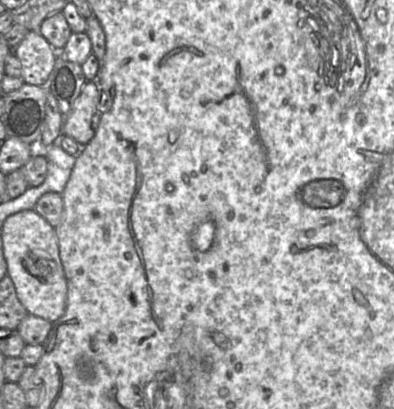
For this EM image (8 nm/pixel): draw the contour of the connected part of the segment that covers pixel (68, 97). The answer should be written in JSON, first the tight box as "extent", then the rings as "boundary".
{"extent":[45,52,87,116],"boundary":[[[57,52],[57,58],[45,86],[51,91],[57,100],[61,113],[66,116],[72,109],[75,100],[81,93],[87,79],[78,63],[68,61],[61,53]]]}

